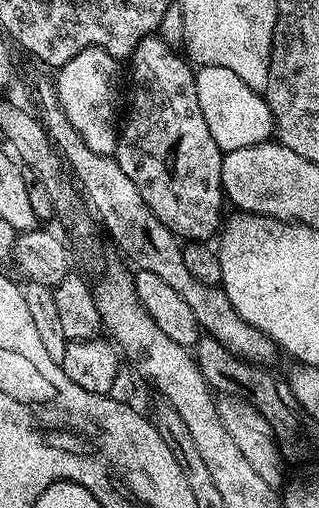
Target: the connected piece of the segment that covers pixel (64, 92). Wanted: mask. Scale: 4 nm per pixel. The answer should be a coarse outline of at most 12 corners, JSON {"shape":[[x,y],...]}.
{"shape":[[83,49],[55,70],[78,135],[116,151],[117,58]]}

